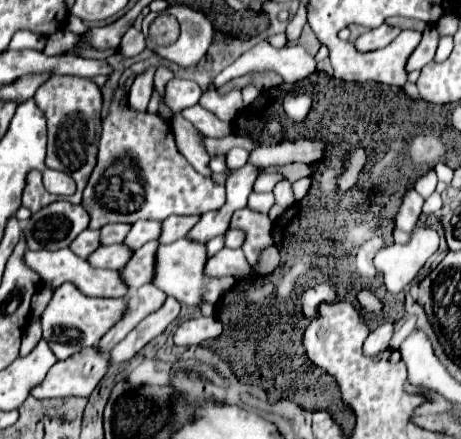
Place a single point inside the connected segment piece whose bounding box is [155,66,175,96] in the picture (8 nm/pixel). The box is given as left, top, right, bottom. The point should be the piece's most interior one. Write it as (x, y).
(163, 75)

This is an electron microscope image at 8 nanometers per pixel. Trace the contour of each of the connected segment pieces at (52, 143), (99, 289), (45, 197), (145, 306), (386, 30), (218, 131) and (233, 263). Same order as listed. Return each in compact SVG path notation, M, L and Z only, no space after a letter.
M51 76L43 86L39 86L35 94L37 106L47 116L47 158L45 166L53 170L61 170L69 174L75 184L77 192L63 200L71 204L81 204L81 194L95 168L95 154L99 144L99 120L101 120L101 92L89 78L71 78L71 76Z
M69 248L57 250L57 252L49 252L49 250L39 250L39 252L27 252L25 254L25 262L35 268L41 274L41 280L45 286L57 288L63 282L73 282L85 296L105 296L105 298L125 298L129 294L129 286L123 282L121 272L119 270L101 270L101 268L93 268L87 260L79 258L77 254L73 254Z
M33 170L33 174L27 176L27 186L25 186L25 192L23 192L23 206L29 208L31 212L39 212L41 208L49 206L51 202L59 200L61 196L55 196L55 194L49 194L45 188L43 188L43 176L39 170Z
M155 284L151 286L141 286L137 288L129 298L127 298L127 310L123 312L123 318L99 340L99 350L103 350L103 354L109 354L111 348L121 342L131 328L135 328L143 318L147 318L151 312L159 310L165 302L167 294L163 290L159 290Z
M383 24L379 30L369 30L361 36L361 52L371 52L377 48L383 48L385 44L389 44L401 30L395 26L387 26Z
M199 104L183 110L183 116L195 124L195 128L199 132L203 132L205 136L211 136L211 138L223 138L229 134L229 122L223 122L219 120L215 114L207 112L205 108L201 108Z
M221 248L207 262L209 276L241 276L247 270L247 260L241 248Z

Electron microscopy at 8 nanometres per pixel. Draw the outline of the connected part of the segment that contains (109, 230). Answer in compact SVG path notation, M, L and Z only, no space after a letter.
M107 224L101 228L101 244L115 244L115 242L123 242L127 232L131 230L131 224Z

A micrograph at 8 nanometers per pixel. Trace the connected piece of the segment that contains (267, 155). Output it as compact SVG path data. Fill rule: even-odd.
M299 138L295 142L283 140L271 146L259 146L251 152L249 162L257 166L285 164L285 162L317 162L325 154L325 140Z

